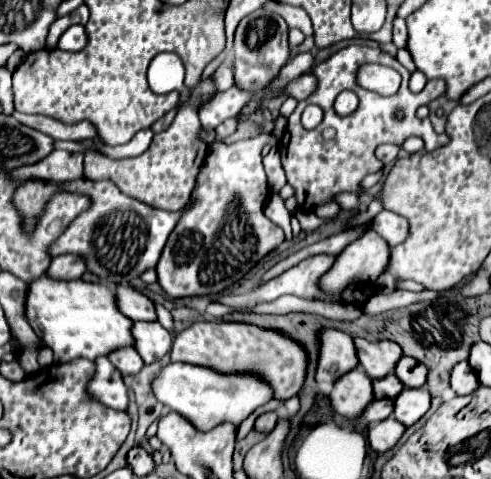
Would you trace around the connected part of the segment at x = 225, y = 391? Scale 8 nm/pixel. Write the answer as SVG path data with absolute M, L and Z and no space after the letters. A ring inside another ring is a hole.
M185 362L169 364L153 382L155 398L173 412L185 416L195 428L207 432L223 422L231 422L239 426L245 418L249 418L259 406L273 400L273 388L267 380L261 380L259 374L241 374L241 372L215 372L213 368L193 366Z

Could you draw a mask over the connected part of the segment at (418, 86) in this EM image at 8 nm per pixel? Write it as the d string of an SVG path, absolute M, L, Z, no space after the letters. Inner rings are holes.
M413 72L411 74L411 80L409 80L409 90L413 92L413 94L419 94L423 88L425 88L425 84L427 84L427 80L425 80L425 76L423 76L423 72Z

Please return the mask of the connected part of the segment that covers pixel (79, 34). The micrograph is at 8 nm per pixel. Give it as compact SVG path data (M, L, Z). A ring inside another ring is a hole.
M75 24L75 26L69 26L59 42L57 42L57 50L65 50L65 52L81 52L83 48L87 46L87 32L85 32L85 26L83 24Z

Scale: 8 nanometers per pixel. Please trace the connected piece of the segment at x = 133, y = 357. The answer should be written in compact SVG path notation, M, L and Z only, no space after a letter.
M133 346L131 348L119 348L119 350L111 352L109 360L121 374L137 374L145 366L141 356L135 352Z

